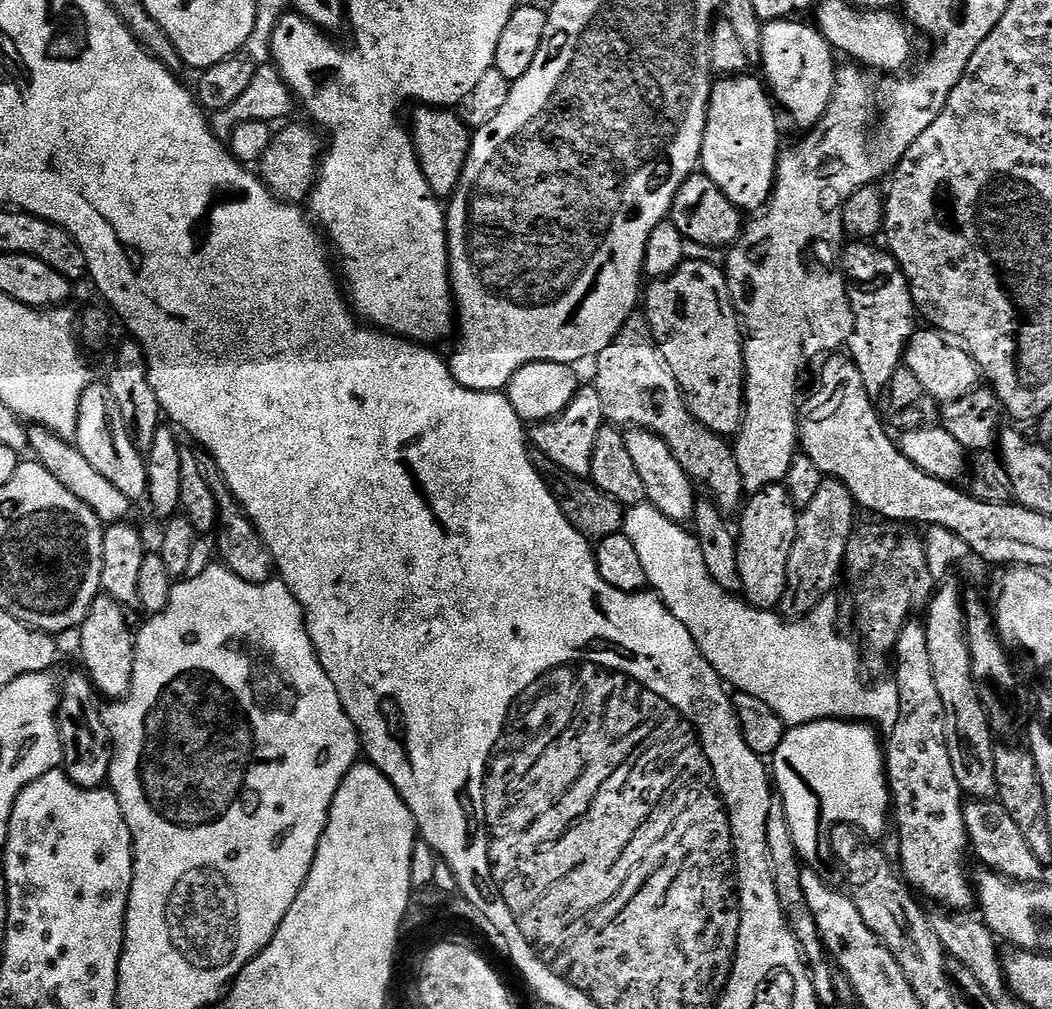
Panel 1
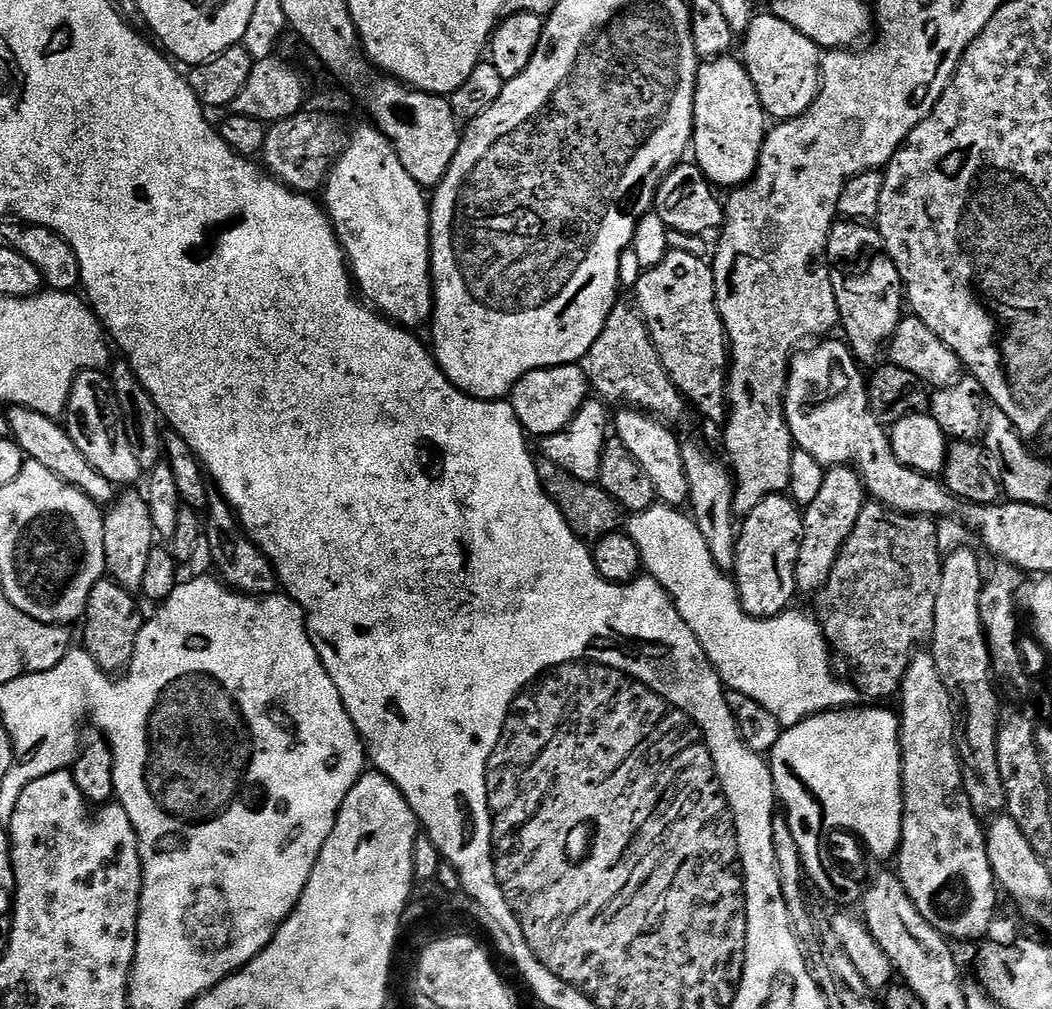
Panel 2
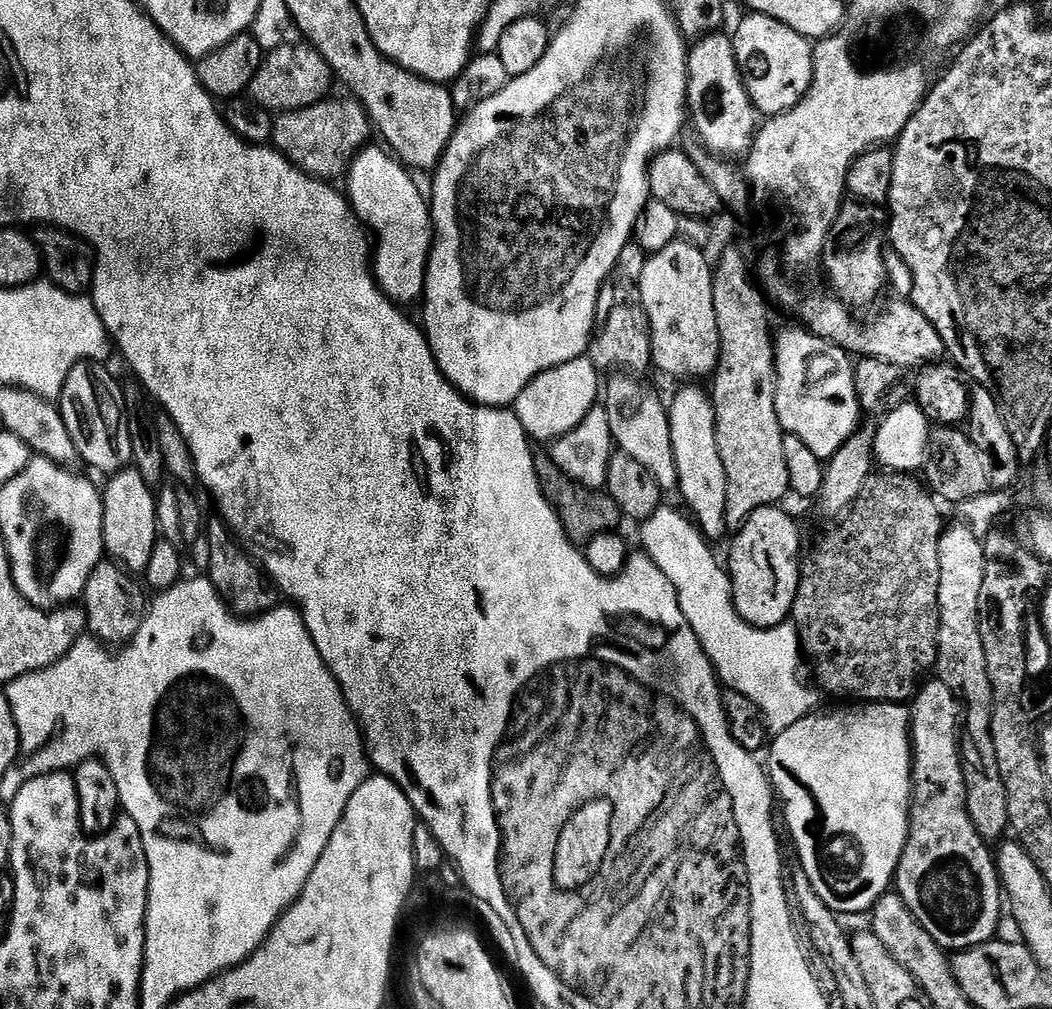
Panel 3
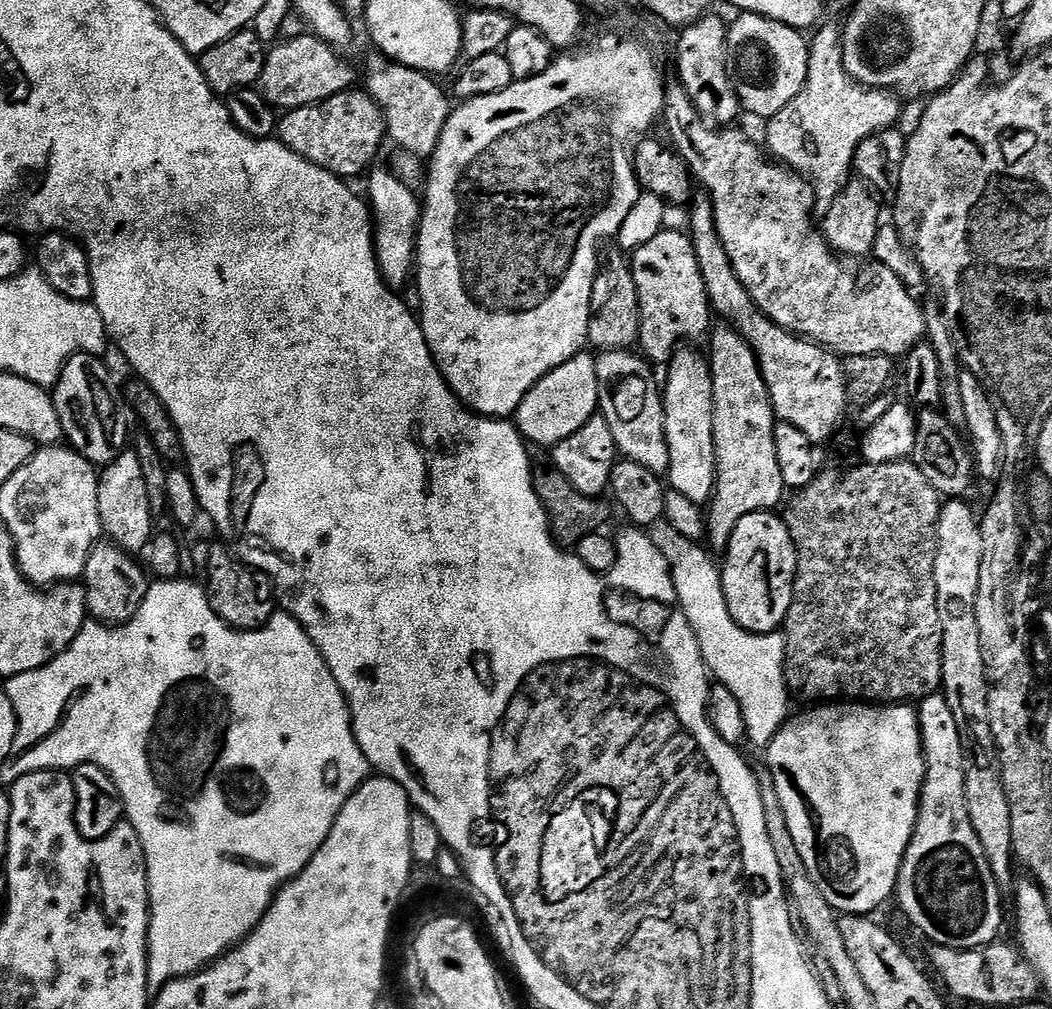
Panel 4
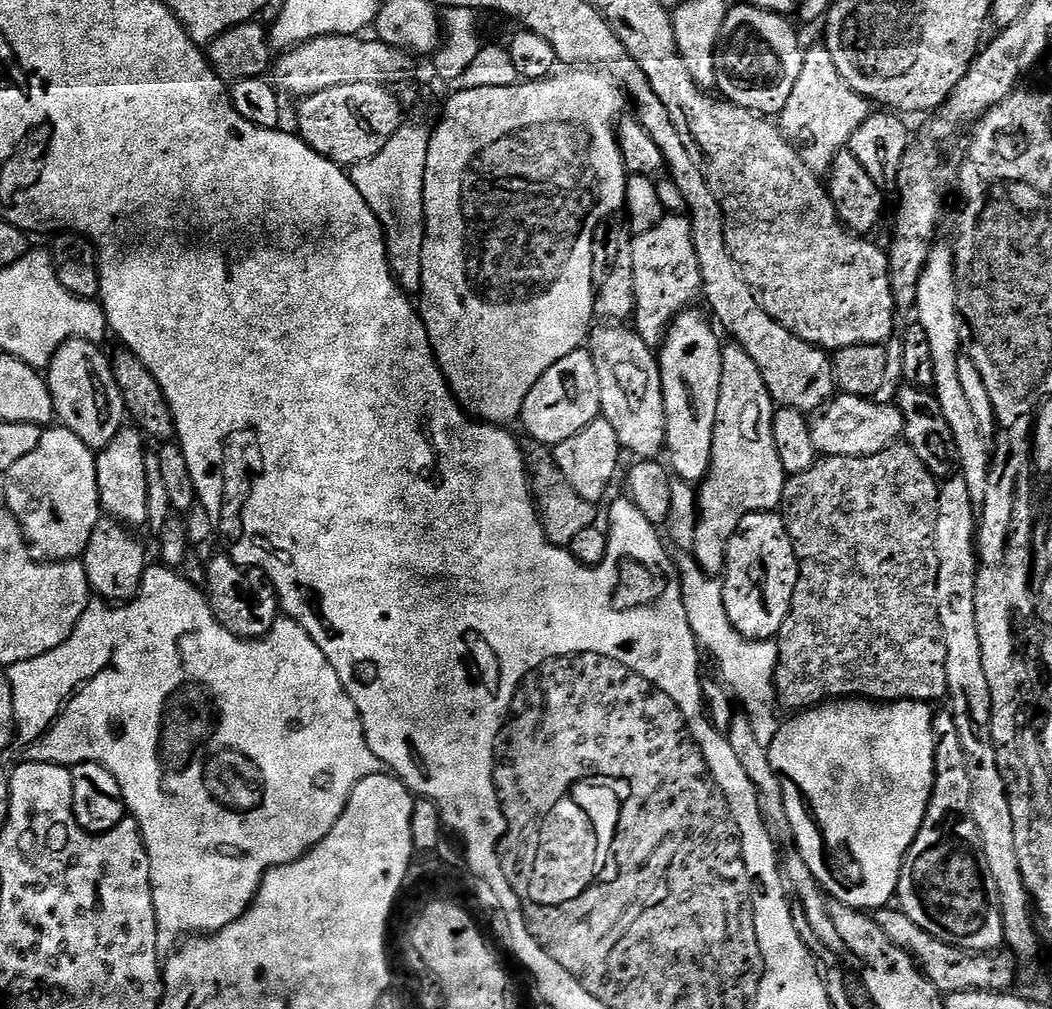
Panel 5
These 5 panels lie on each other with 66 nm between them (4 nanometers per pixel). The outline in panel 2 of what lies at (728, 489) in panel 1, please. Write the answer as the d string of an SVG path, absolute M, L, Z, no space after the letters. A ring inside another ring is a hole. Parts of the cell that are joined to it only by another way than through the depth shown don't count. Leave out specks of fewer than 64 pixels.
M617 299L612 307L606 326L602 326L602 334L598 334L598 342L594 342L588 351L586 375L591 391L609 405L620 404L616 406L647 412L664 422L680 420L684 416L686 401L674 386L670 374L666 374L648 332L648 323L631 299Z

